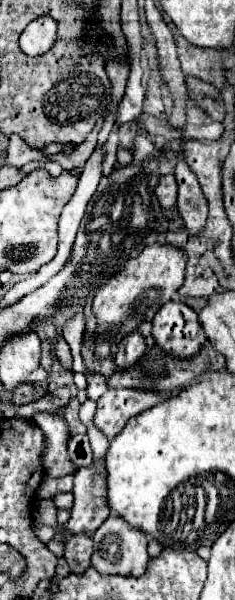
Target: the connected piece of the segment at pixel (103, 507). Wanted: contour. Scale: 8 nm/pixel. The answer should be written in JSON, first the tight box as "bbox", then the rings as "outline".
{"bbox":[65,462,109,536],"outline":[[[103,462],[89,464],[87,468],[75,472],[73,496],[75,506],[71,508],[71,518],[65,524],[65,530],[69,532],[69,536],[93,536],[103,520],[109,516],[109,504],[105,502]]]}

